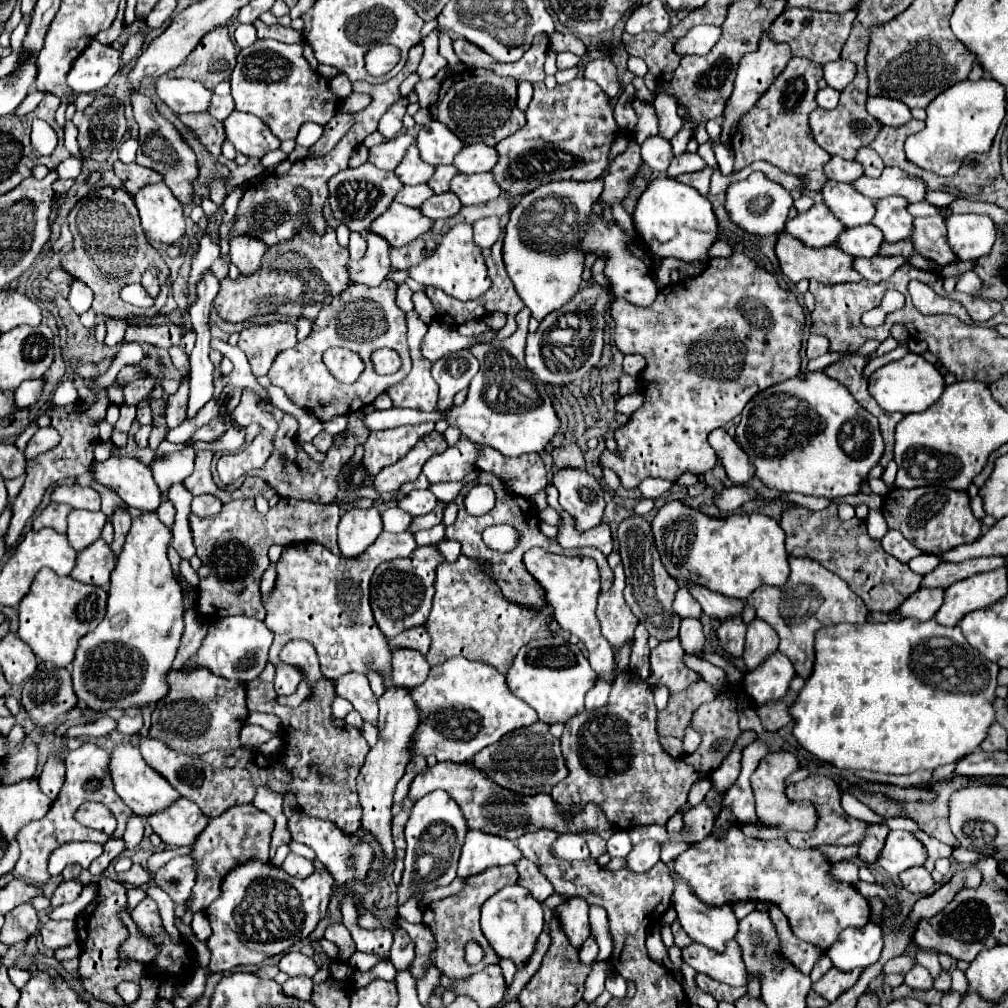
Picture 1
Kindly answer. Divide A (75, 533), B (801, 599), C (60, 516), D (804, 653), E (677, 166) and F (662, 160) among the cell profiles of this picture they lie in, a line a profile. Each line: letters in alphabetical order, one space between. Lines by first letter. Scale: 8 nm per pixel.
A
B D
C
E
F

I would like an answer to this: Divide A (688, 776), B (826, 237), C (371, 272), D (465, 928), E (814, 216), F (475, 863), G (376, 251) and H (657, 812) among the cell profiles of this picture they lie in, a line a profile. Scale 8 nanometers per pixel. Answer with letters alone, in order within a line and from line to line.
A H
B E
C G
D
F

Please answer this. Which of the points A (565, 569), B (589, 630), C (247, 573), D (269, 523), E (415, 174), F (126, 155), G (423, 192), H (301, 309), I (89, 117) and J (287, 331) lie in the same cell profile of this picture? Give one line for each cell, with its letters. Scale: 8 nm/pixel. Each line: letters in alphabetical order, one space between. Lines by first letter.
A B
C D
E
F
G
H
I
J

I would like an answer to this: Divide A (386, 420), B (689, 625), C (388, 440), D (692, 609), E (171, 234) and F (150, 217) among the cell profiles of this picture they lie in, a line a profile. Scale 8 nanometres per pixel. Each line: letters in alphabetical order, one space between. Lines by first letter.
A
B
C
D
E F

